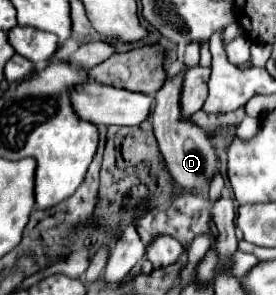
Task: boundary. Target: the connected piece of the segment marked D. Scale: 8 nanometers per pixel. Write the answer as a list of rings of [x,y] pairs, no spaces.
[[[177,75],[175,79],[165,81],[165,85],[157,91],[157,103],[151,115],[153,121],[153,131],[159,143],[159,151],[165,159],[165,165],[171,173],[171,177],[175,179],[177,185],[189,187],[191,185],[209,185],[213,173],[215,173],[215,163],[217,163],[217,155],[213,145],[209,143],[207,135],[193,125],[191,121],[181,121],[181,107],[179,107],[179,93],[181,93],[181,77]]]

